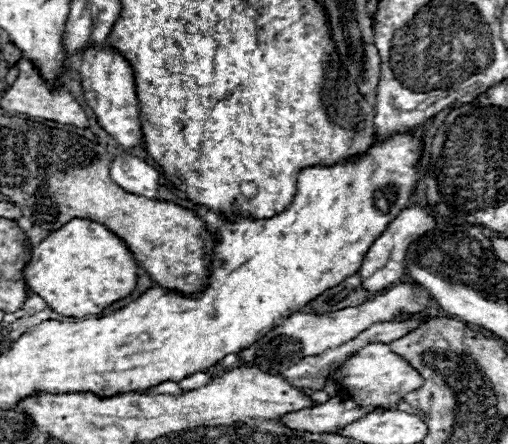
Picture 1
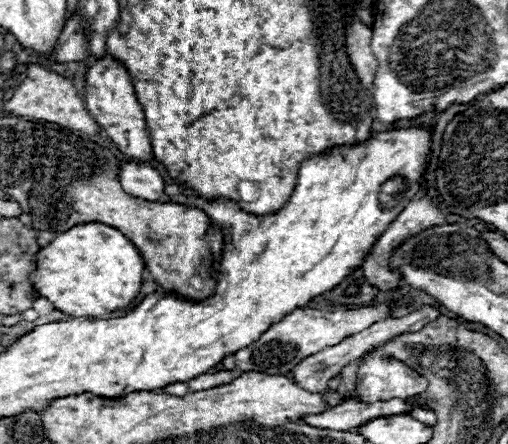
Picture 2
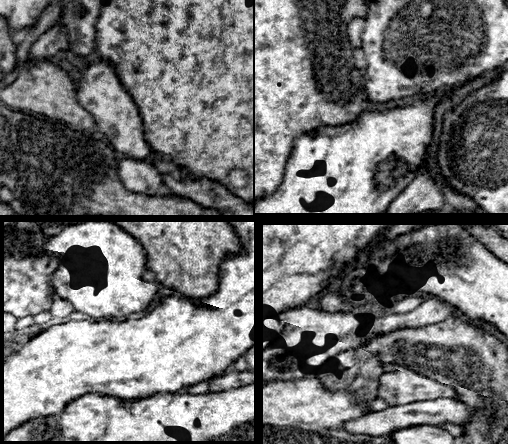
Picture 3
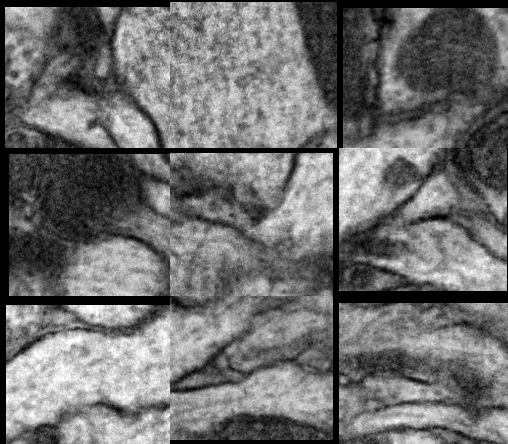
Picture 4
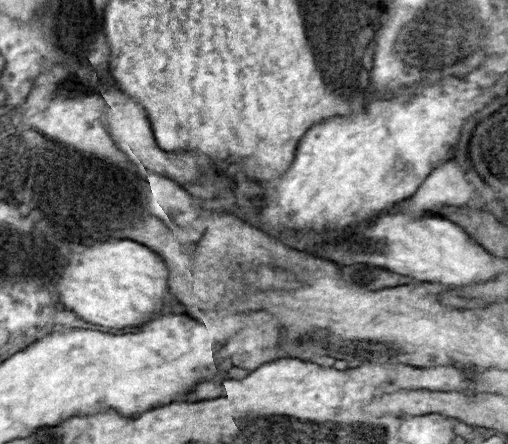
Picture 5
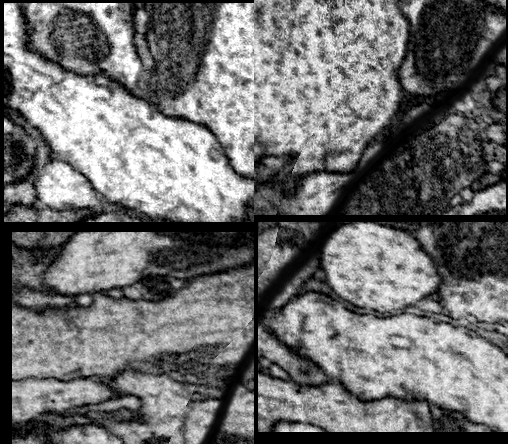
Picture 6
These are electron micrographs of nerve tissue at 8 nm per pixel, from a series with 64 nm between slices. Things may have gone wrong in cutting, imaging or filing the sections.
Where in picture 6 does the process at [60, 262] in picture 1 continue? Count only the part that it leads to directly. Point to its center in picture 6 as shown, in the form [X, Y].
[371, 267]

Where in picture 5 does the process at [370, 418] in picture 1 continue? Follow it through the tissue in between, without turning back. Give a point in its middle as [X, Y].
[426, 433]

